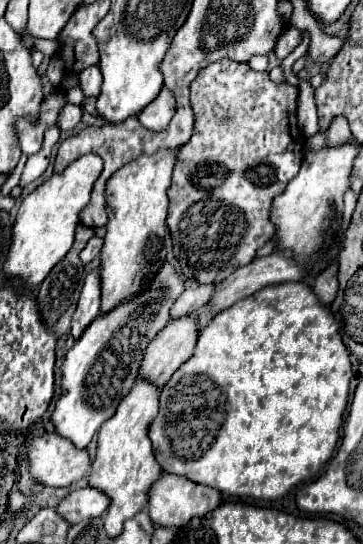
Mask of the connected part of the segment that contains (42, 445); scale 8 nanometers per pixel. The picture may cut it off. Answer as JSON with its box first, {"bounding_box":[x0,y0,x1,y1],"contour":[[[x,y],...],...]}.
{"bounding_box":[26,432,90,486],"contour":[[[56,432],[42,434],[32,440],[26,450],[28,472],[42,486],[70,486],[90,470],[88,450],[78,450]]]}

